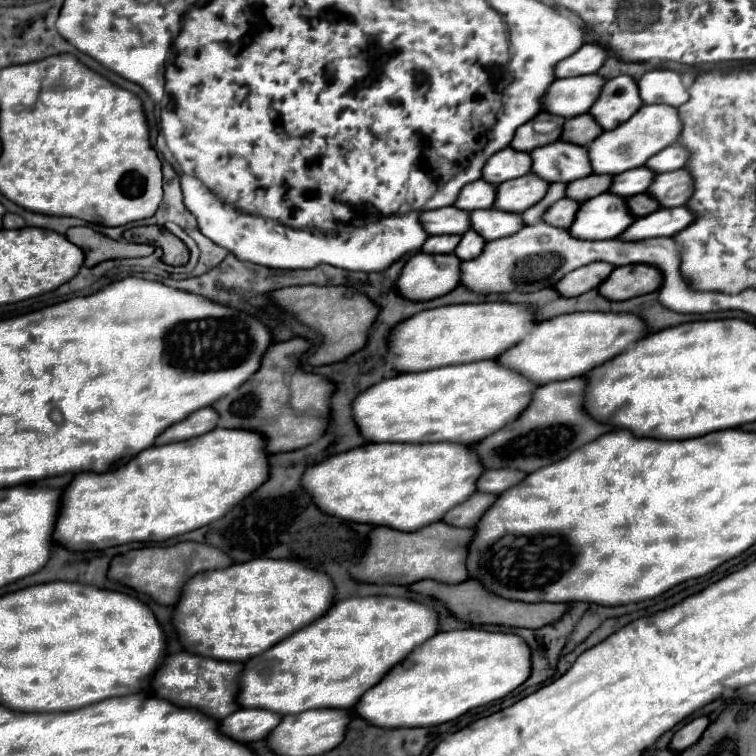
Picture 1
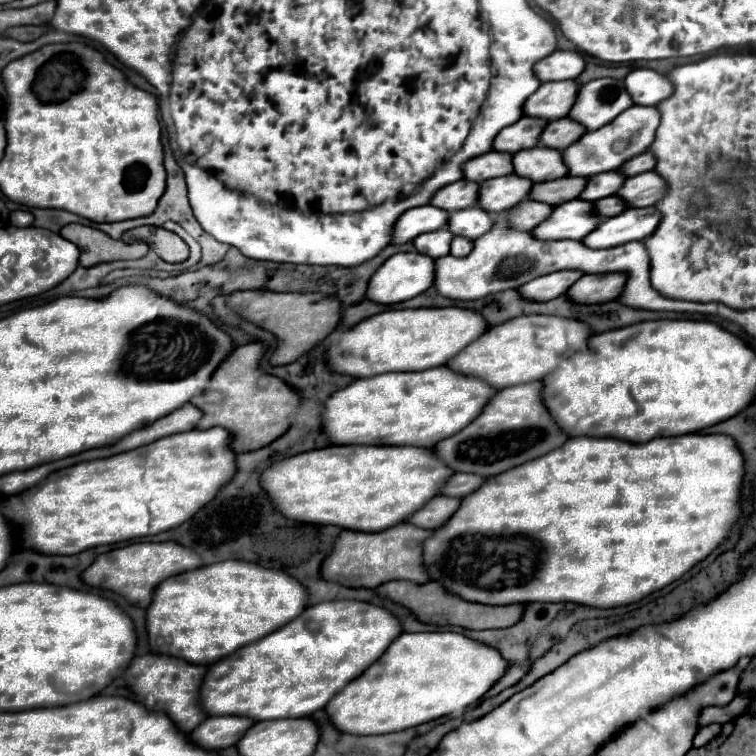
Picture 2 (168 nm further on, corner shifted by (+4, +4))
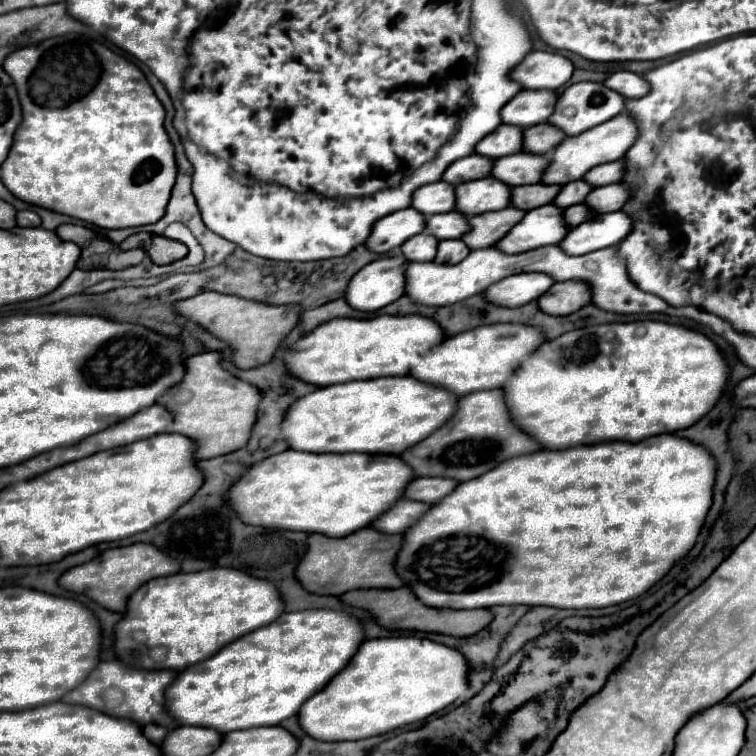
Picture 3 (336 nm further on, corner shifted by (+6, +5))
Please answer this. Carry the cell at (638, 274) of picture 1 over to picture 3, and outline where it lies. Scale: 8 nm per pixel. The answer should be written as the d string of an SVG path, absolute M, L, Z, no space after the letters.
M583 280L555 282L541 298L539 308L553 316L567 316L591 304L591 286Z

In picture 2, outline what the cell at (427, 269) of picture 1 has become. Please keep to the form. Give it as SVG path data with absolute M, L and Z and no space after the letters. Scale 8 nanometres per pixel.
M417 251L395 253L371 275L371 279L367 283L365 297L369 301L373 301L373 303L379 303L379 305L393 305L393 303L413 299L413 297L421 295L423 291L427 291L431 287L433 267L435 267L435 261L431 257L427 257L427 255L417 255Z

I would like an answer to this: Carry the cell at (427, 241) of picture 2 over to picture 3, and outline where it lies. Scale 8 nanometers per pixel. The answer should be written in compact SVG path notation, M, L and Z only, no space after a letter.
M421 232L413 238L409 238L401 246L401 250L403 250L403 256L411 262L429 262L429 260L435 260L437 244L439 244L439 240L433 238L433 234Z

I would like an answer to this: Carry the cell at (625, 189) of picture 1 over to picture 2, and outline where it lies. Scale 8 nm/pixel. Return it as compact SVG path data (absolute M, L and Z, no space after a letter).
M607 171L607 173L599 173L593 175L591 179L587 179L587 187L583 189L583 195L579 195L579 199L583 201L597 201L609 195L615 195L617 189L623 185L625 177L619 171Z

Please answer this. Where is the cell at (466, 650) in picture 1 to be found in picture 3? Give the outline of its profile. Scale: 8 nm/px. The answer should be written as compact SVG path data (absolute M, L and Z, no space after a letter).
M415 636L365 640L361 654L321 694L305 702L299 724L309 736L325 742L381 736L451 706L465 694L467 686L469 664L455 648Z

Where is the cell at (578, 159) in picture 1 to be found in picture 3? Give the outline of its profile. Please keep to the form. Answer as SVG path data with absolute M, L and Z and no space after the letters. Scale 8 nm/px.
M517 152L511 156L503 156L495 160L493 176L509 186L523 186L523 184L537 184L549 166L549 158L541 154Z

